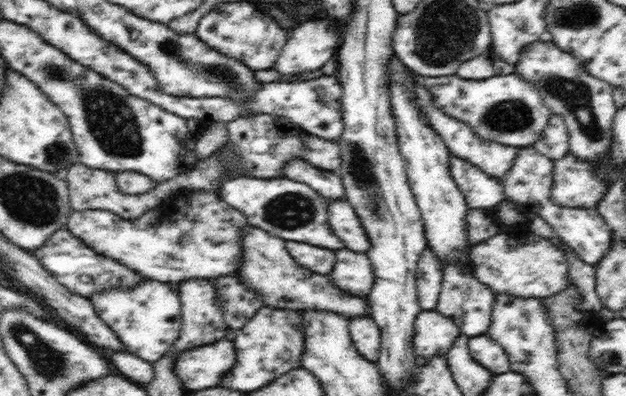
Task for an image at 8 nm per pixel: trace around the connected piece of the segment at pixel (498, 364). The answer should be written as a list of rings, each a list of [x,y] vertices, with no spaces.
[[[487,334],[469,337],[467,345],[473,359],[491,374],[505,374],[510,371],[509,358],[505,350]]]

